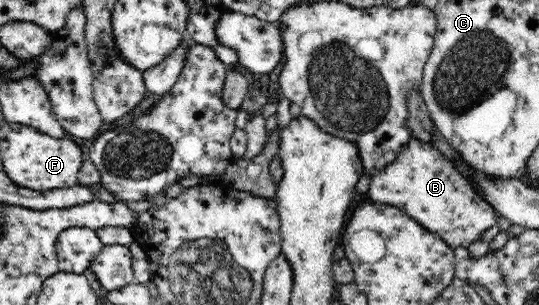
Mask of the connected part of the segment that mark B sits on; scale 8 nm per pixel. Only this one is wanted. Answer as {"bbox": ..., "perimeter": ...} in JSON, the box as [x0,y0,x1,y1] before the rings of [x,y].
{"bbox":[369,136,497,250],"perimeter":[[[416,136],[398,151],[394,162],[371,176],[369,200],[398,207],[430,232],[437,234],[454,250],[467,248],[481,234],[497,224],[497,212],[476,193],[471,181],[456,169],[450,159]]]}

